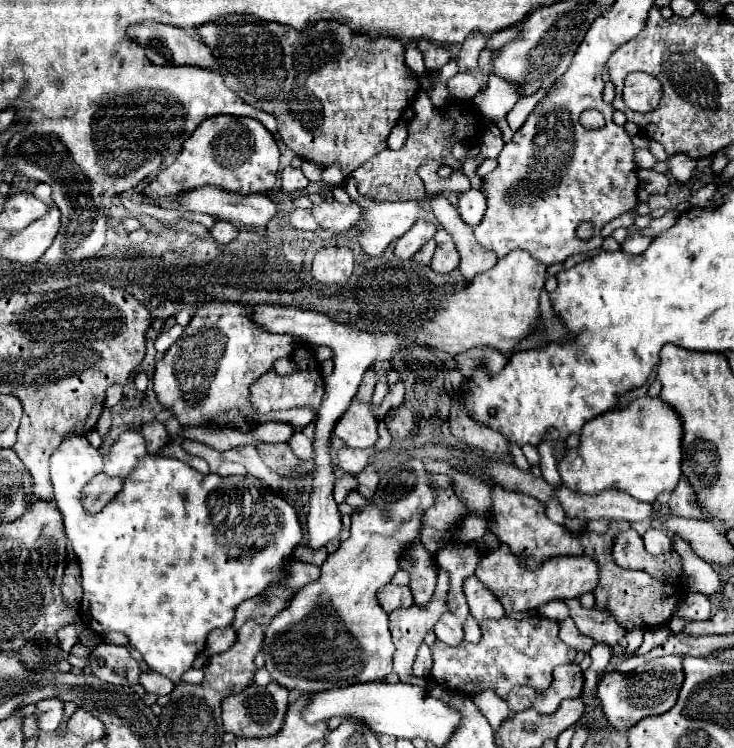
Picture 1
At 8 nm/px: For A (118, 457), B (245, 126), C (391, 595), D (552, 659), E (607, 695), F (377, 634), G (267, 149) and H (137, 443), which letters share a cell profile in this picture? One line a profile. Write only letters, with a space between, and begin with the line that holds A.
A H
B G
C
D
E
F

